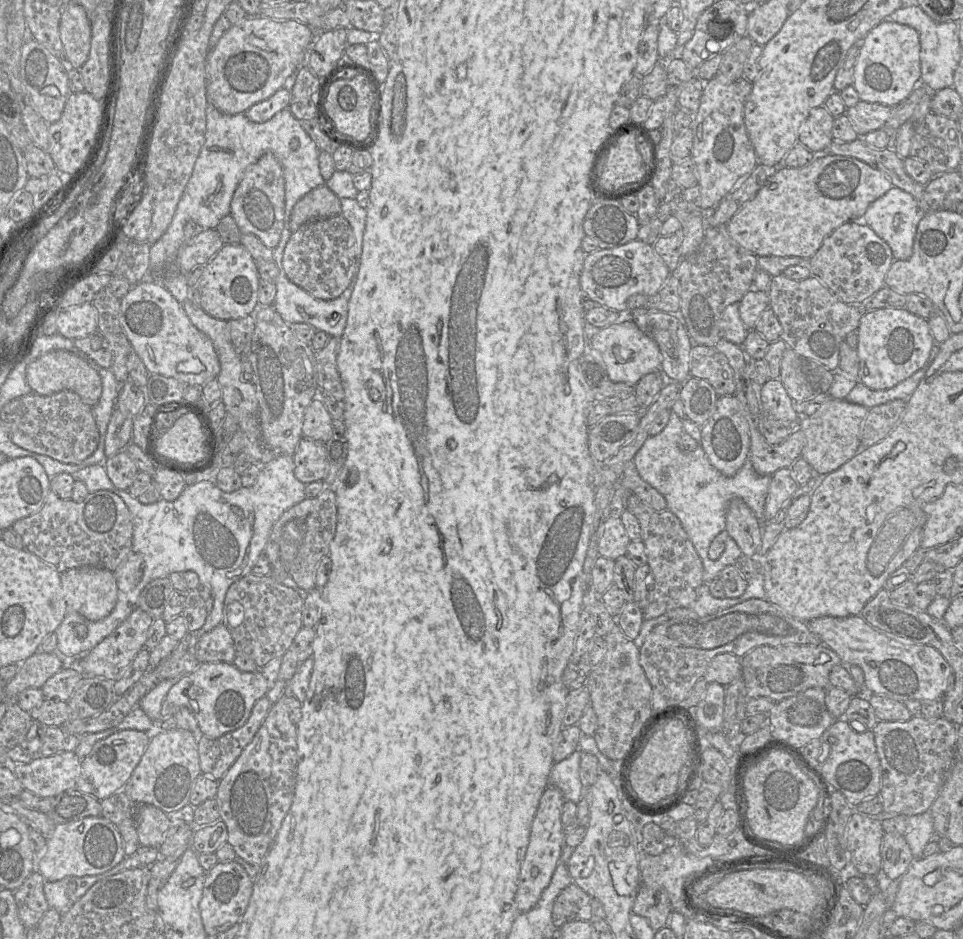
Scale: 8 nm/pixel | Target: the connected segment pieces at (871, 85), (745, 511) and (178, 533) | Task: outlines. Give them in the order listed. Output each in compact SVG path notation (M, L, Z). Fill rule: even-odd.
M882 21L859 43L859 57L854 67L853 86L861 101L890 107L906 99L921 78L920 41L917 31L893 21Z
M733 498L729 502L725 531L737 543L744 556L757 556L762 540L762 526L741 499Z
M278 454L266 464L261 465L257 479L250 487L242 486L234 492L224 492L215 485L212 477L203 476L197 483L186 485L177 499L173 501L159 499L152 504L142 504L127 491L116 488L106 473L105 461L85 467L72 475L75 480L83 482L89 492L107 490L122 498L133 518L132 547L127 557L113 572L118 587L118 598L115 608L108 616L99 621L90 621L68 607L62 623L55 630L56 651L66 660L78 659L109 636L137 608L141 591L152 580L168 577L171 573L189 570L198 575L200 583L207 586L214 597L213 608L208 613L204 625L198 631L190 633L195 637L196 643L204 633L222 623L227 590L234 582L251 573L255 562L264 553L275 522L284 512L306 498L305 484L295 477L295 463L291 455ZM77 624L87 627L85 638L79 638L74 633L74 626Z

